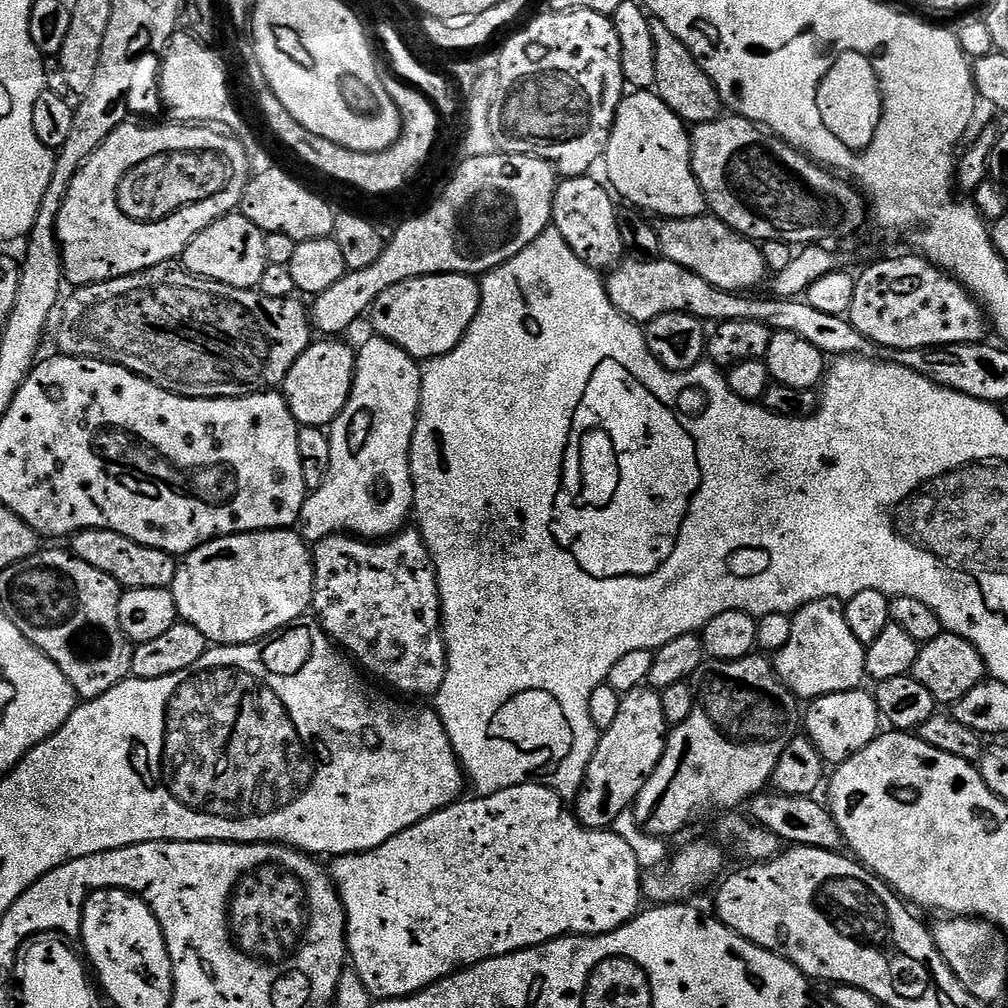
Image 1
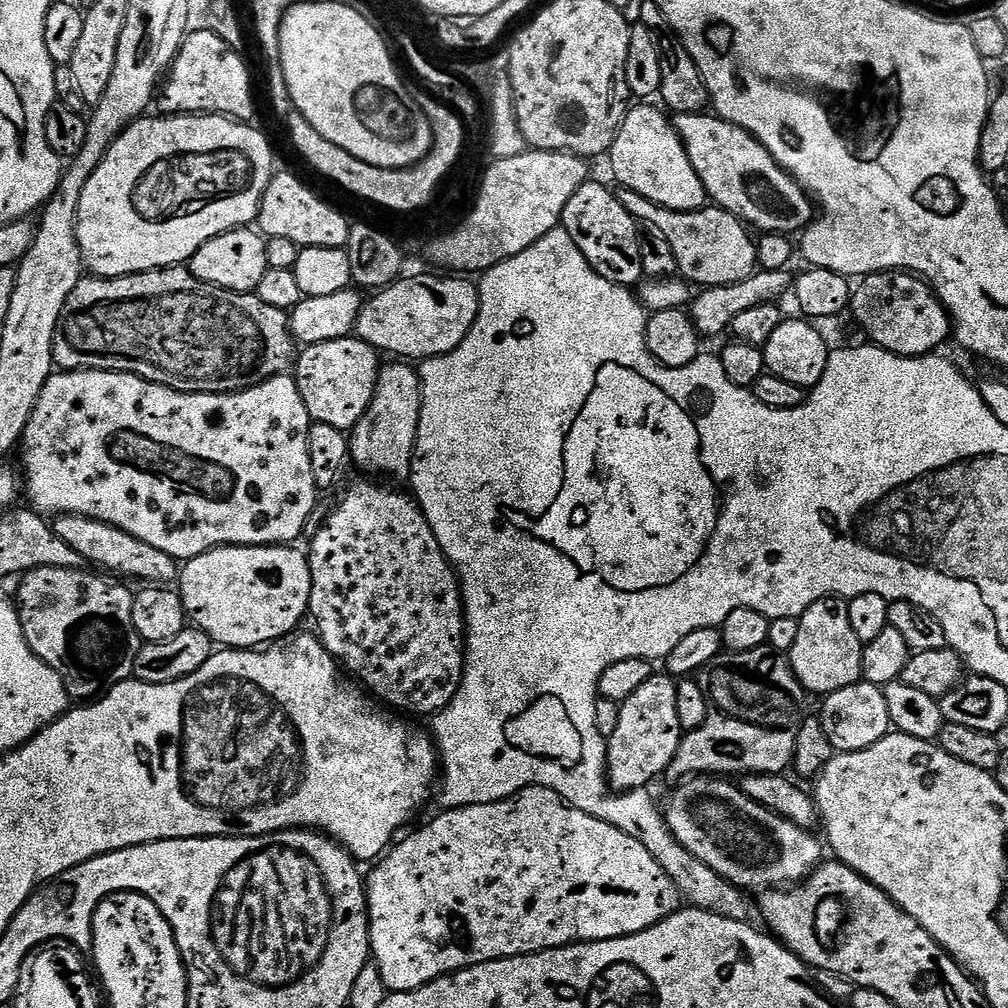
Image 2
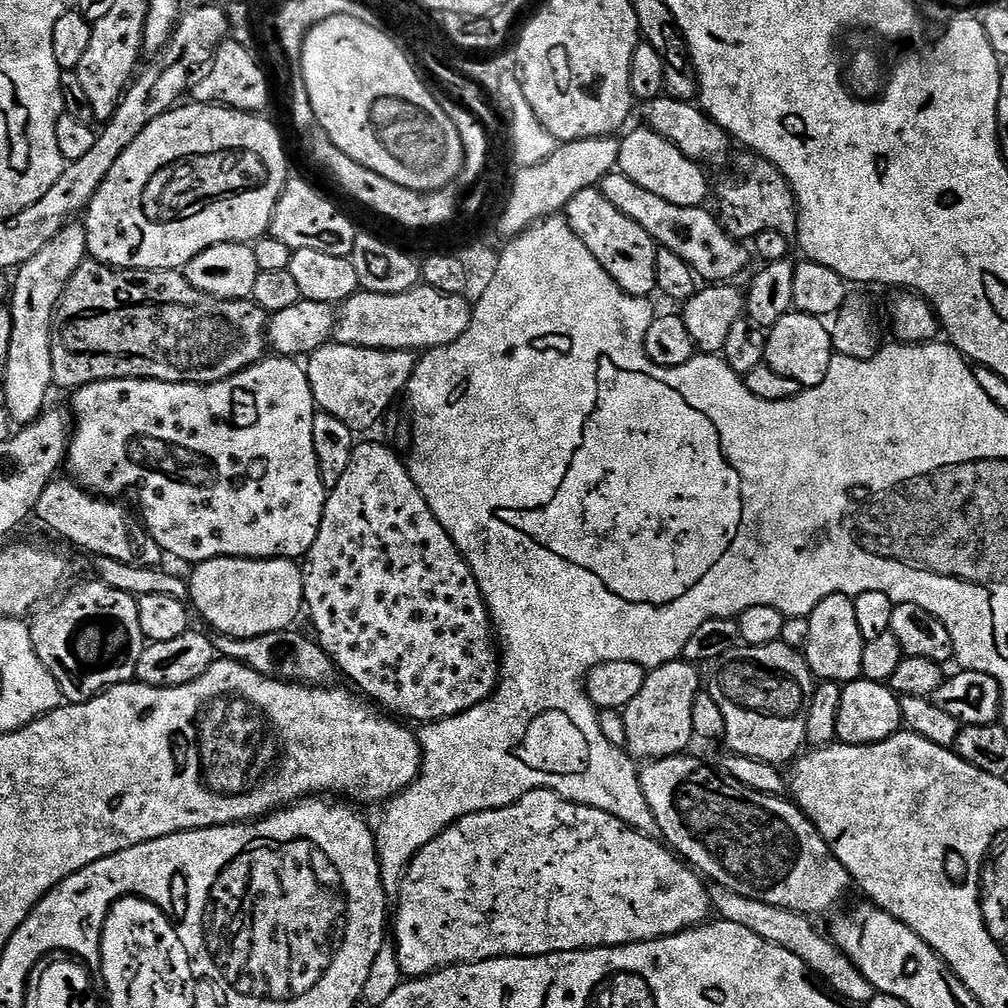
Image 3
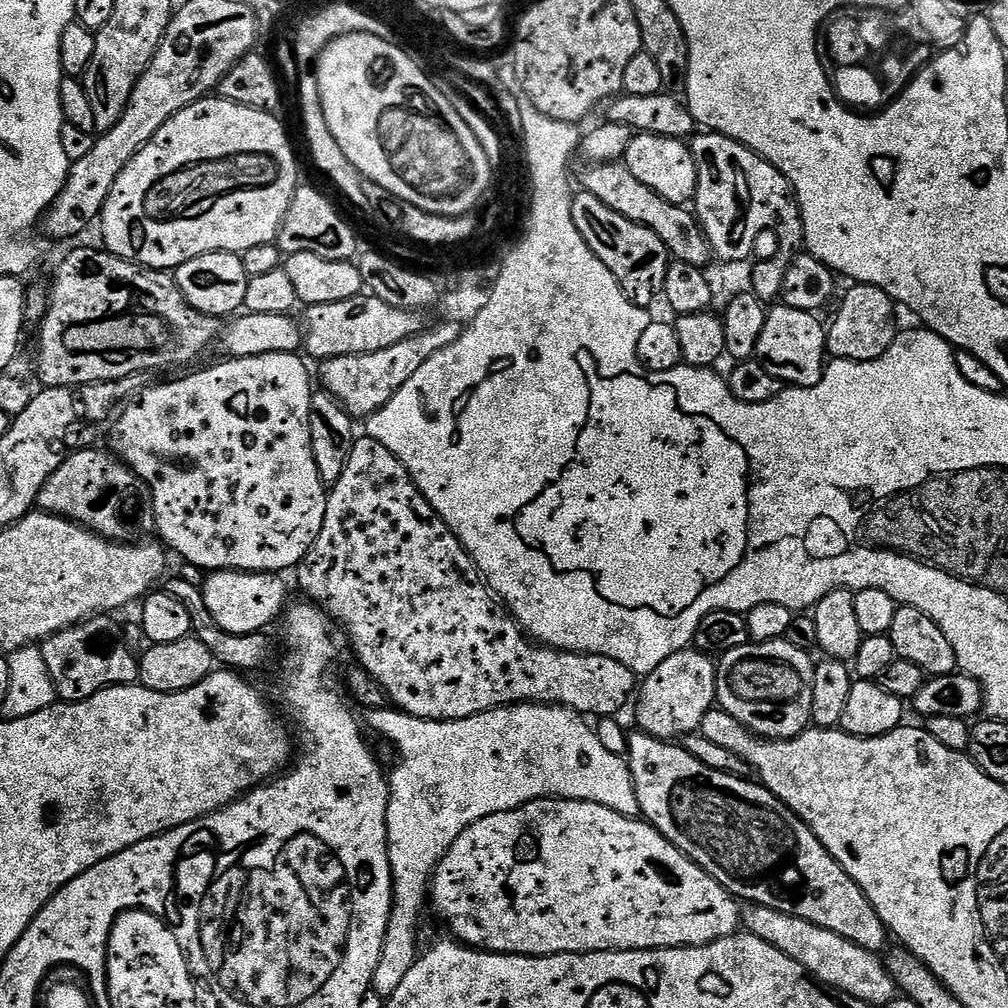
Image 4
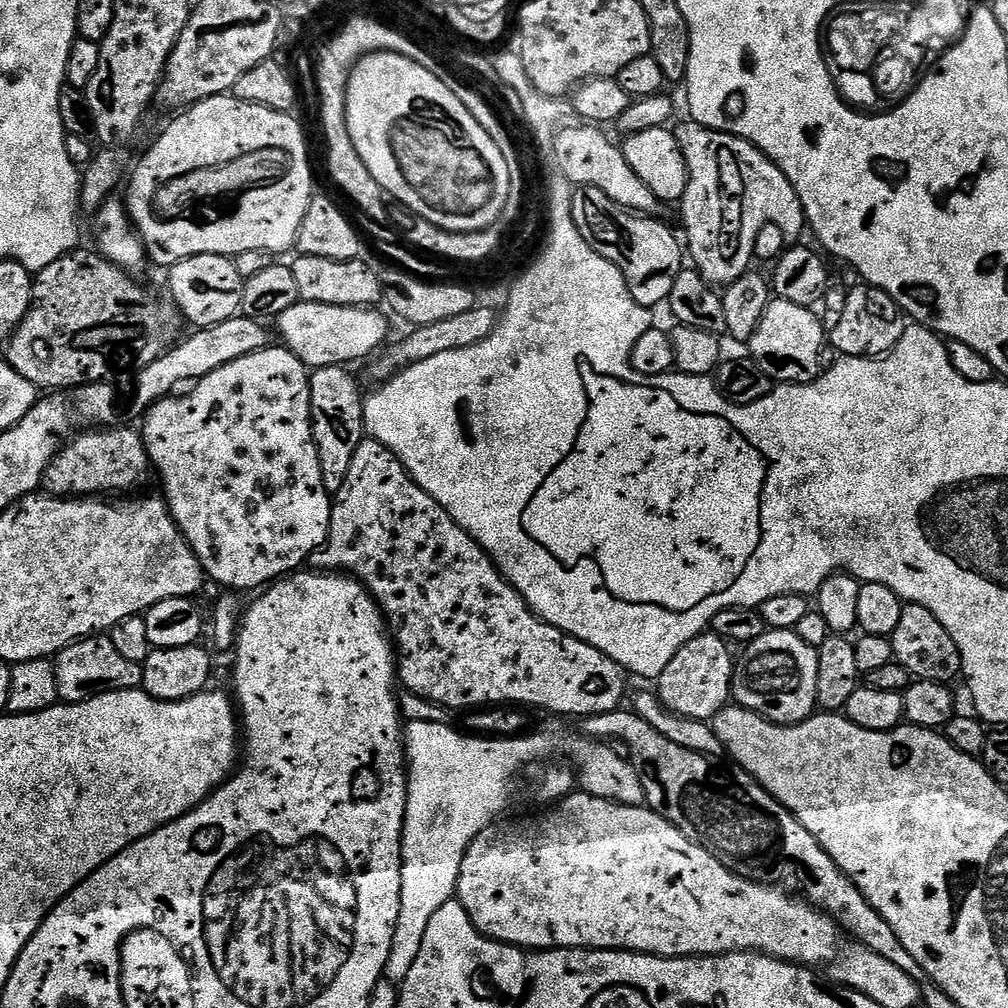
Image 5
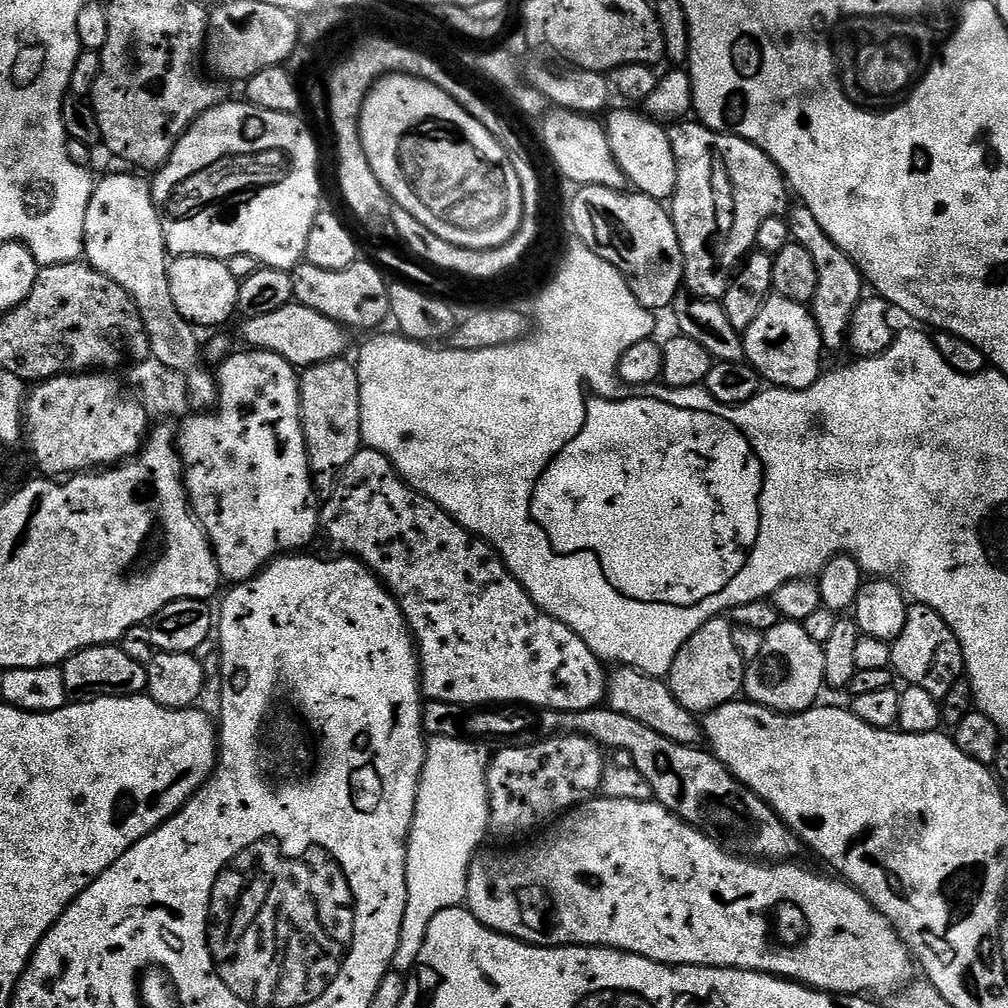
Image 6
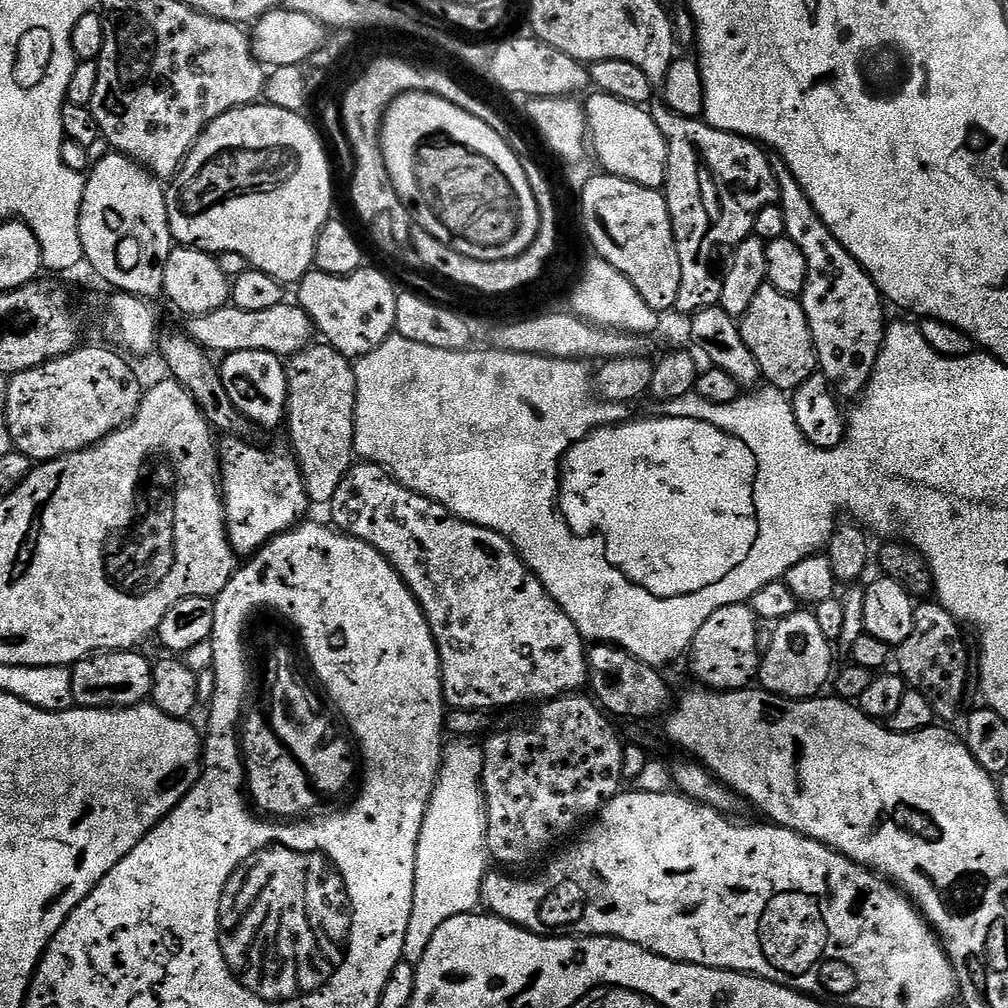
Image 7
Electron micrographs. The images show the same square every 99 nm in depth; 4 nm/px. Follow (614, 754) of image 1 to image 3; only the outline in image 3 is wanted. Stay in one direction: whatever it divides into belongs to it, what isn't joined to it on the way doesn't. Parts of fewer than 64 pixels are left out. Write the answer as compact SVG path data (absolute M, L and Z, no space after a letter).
M681 658L647 673L642 690L622 709L626 726L626 748L637 761L651 762L687 753L694 741L694 702L702 695L702 672Z

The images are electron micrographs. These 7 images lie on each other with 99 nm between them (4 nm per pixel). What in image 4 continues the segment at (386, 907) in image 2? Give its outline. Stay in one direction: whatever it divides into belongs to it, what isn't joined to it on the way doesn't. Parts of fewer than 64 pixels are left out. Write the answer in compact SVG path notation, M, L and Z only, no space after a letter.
M555 798L532 800L528 804L523 804L521 808L515 808L509 812L490 814L486 818L482 818L478 822L466 826L466 830L462 830L462 834L458 834L454 846L450 846L448 853L440 859L440 865L438 865L436 873L432 876L430 904L431 907L436 907L437 910L444 915L444 920L448 923L449 930L453 932L449 933L451 933L459 943L469 948L483 950L485 952L502 952L505 956L553 956L554 954L562 954L563 952L641 952L642 950L654 950L655 948L697 948L703 944L714 942L718 938L733 936L734 933L741 931L742 928L741 901L737 900L735 896L731 896L714 878L710 878L710 874L706 874L706 870L699 868L689 856L682 854L682 850L675 848L657 828L652 827L652 825L643 818L623 816L614 810L610 810L606 806L595 804L594 802L586 802L585 800L558 800Z

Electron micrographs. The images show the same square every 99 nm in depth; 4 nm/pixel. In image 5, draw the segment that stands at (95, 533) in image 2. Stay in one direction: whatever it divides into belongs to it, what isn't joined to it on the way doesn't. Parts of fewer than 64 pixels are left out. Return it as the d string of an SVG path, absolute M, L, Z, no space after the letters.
M115 426L115 427L101 427L99 430L88 430L85 436L77 435L75 438L69 439L67 443L61 447L60 451L56 453L56 457L50 462L50 466L46 466L44 471L44 483L42 485L43 491L49 496L58 496L61 498L96 498L101 494L108 494L104 492L124 492L127 488L132 488L139 482L140 476L144 476L150 472L150 461L148 459L148 451L144 445L144 437L139 431L135 432L135 427L132 426Z

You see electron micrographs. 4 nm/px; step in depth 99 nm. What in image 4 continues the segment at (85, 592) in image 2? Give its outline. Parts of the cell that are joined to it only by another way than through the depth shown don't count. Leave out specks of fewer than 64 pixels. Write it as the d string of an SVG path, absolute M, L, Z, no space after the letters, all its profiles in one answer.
M108 614L92 617L90 620L82 620L72 628L61 632L55 632L47 640L43 641L42 651L46 658L46 670L50 670L50 678L56 687L56 695L61 701L85 700L94 694L98 694L104 688L113 688L119 684L135 684L140 678L140 661L128 649L124 641L124 632L120 624Z

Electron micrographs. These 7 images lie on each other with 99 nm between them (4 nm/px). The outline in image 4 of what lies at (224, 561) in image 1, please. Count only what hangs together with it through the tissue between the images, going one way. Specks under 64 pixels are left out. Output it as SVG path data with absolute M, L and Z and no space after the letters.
M213 572L207 579L202 584L206 607L214 622L230 634L264 632L267 624L281 619L289 603L285 577L275 572Z

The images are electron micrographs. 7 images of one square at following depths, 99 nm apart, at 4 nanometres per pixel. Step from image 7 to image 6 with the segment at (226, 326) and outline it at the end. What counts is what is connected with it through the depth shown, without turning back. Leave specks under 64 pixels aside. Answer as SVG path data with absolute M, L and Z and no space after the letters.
M293 302L271 314L247 317L243 323L240 336L249 349L278 354L300 370L327 360L339 360L347 353L344 351L348 348L349 333L338 322L318 314L318 310L310 310L310 306Z

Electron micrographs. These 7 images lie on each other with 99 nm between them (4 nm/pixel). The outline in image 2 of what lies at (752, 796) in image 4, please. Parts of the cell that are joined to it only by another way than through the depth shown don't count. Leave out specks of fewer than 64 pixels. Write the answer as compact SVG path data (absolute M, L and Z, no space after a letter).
M697 774L685 779L672 792L666 807L666 819L674 838L694 854L710 870L714 870L722 878L736 885L741 890L780 890L785 886L795 886L808 879L812 871L822 863L820 844L812 837L807 828L794 826L786 818L766 810L766 806L758 806L751 798L746 798L742 790L731 779L717 778L712 774Z

